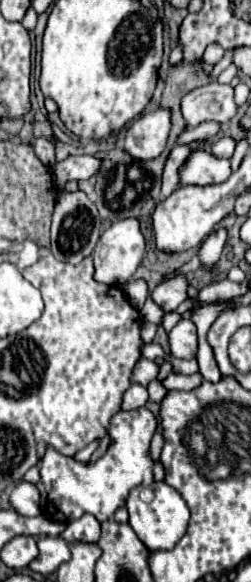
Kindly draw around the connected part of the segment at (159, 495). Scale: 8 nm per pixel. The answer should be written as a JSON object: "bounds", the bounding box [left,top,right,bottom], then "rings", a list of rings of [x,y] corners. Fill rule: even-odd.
{"bounds":[126,481,190,551],"rings":[[[164,481],[160,483],[152,483],[148,489],[154,491],[154,499],[150,503],[140,501],[138,497],[138,489],[132,489],[126,501],[126,509],[128,509],[128,523],[134,529],[134,533],[138,535],[138,539],[150,549],[150,551],[160,551],[160,549],[172,549],[180,537],[186,533],[188,527],[188,519],[190,519],[190,511],[186,501],[180,497],[180,493],[176,489],[172,489],[170,485],[166,485]]]}

